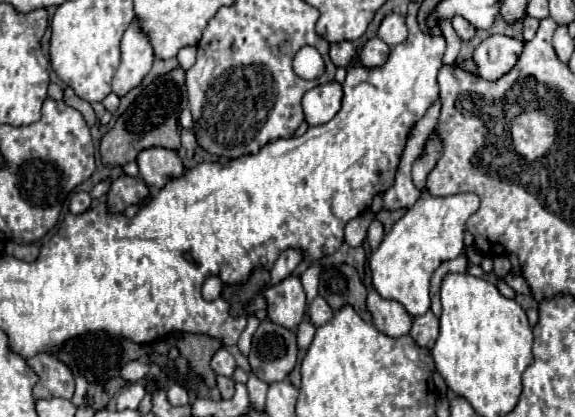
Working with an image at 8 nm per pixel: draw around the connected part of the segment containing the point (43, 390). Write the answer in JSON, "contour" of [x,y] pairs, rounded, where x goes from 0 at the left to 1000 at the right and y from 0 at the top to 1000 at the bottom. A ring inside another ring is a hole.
{"contour":[[[61,849],[54,859],[47,859],[50,878],[68,897],[68,916],[57,930],[57,950],[68,954],[123,954],[127,935],[130,935],[130,911],[123,887],[117,887],[117,878],[110,878],[110,868],[103,868],[99,859],[89,859],[89,849]]]}

